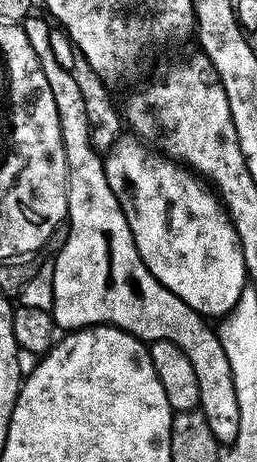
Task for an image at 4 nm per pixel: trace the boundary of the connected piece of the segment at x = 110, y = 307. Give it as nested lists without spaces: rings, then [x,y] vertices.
[[[35,17],[24,18],[21,25],[25,36],[29,36],[29,44],[33,44],[33,52],[37,52],[37,60],[41,60],[41,72],[45,72],[45,77],[49,80],[49,88],[57,104],[57,116],[61,120],[61,140],[65,144],[67,161],[66,221],[70,222],[71,227],[69,240],[65,240],[65,248],[61,248],[61,252],[53,258],[56,267],[53,271],[53,306],[50,312],[55,319],[55,325],[63,332],[84,330],[86,326],[116,326],[148,344],[153,342],[177,344],[177,348],[181,348],[181,352],[189,356],[189,364],[193,364],[193,372],[197,372],[198,409],[203,411],[205,420],[209,420],[209,429],[213,432],[213,436],[217,436],[219,443],[233,443],[237,440],[237,428],[241,424],[241,408],[237,408],[237,392],[233,388],[229,356],[225,356],[225,348],[221,348],[221,340],[213,329],[212,323],[204,315],[189,308],[185,300],[169,292],[169,288],[162,286],[141,260],[137,252],[137,244],[133,240],[133,232],[127,223],[127,214],[121,208],[113,188],[109,188],[109,180],[105,180],[105,168],[100,151],[95,150],[91,143],[81,91],[77,88],[71,70],[67,66],[63,67],[62,60],[55,55],[55,46],[51,43],[52,23],[46,17],[43,17],[44,19]]]

